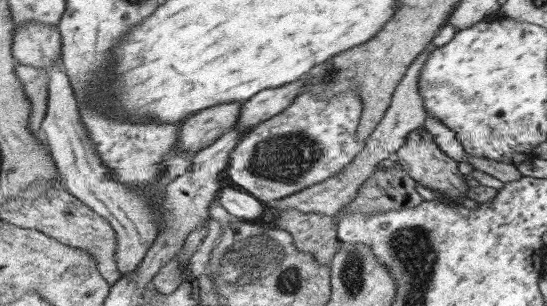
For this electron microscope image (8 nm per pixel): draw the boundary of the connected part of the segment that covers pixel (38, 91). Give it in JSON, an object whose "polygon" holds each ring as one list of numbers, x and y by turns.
{"polygon":[[18,64,16,72,22,80,26,95,30,98,33,105,29,127,37,138,41,137,43,121,49,108,49,81,51,78,49,69]]}

